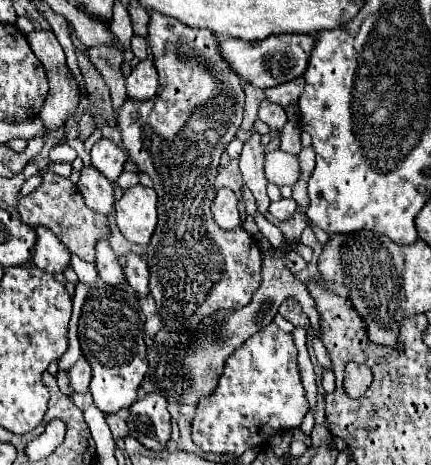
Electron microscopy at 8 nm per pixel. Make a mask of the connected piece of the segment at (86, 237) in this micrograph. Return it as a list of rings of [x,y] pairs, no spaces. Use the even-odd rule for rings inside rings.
[[[41,172],[41,178],[43,180],[39,188],[35,188],[29,196],[21,198],[17,204],[21,222],[29,224],[31,228],[35,226],[49,228],[69,248],[71,254],[77,254],[87,262],[95,262],[95,242],[99,238],[107,238],[109,234],[107,216],[87,208],[83,202],[83,196],[79,194],[77,186],[71,184],[69,178],[63,178],[53,172]]]

